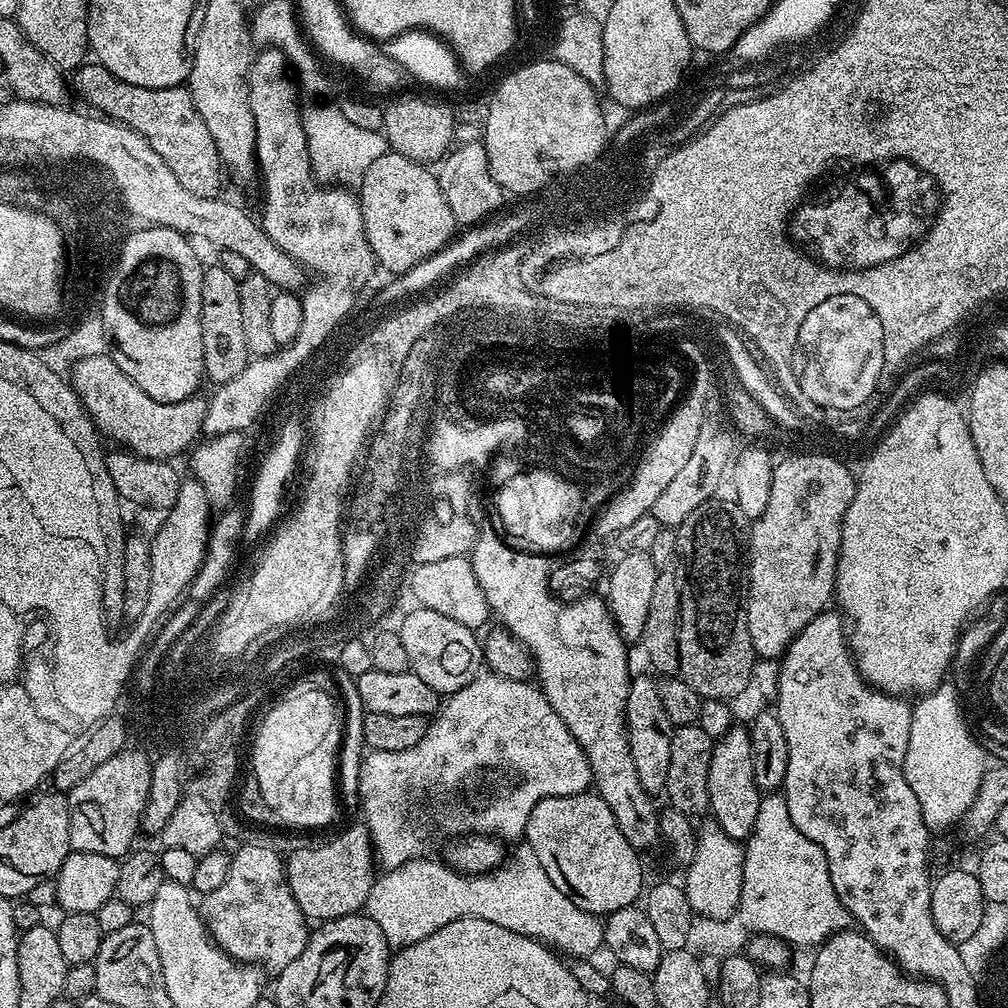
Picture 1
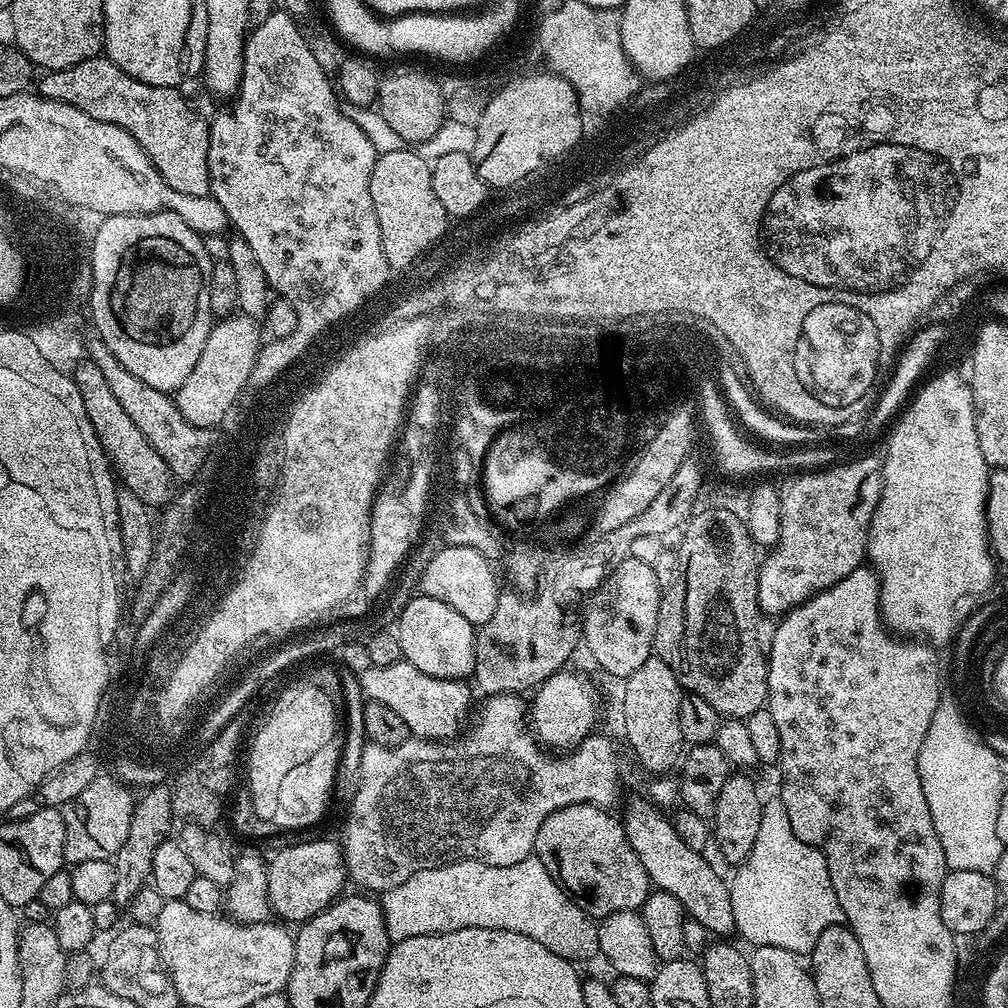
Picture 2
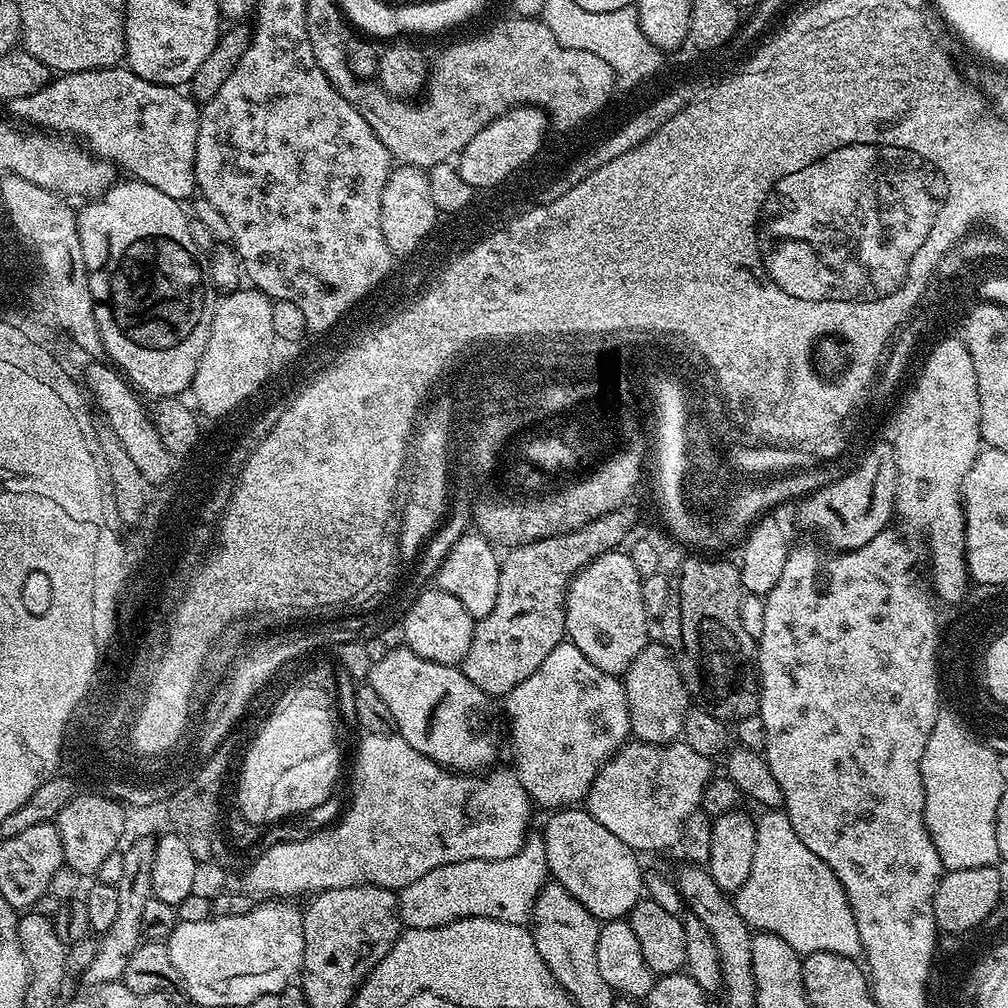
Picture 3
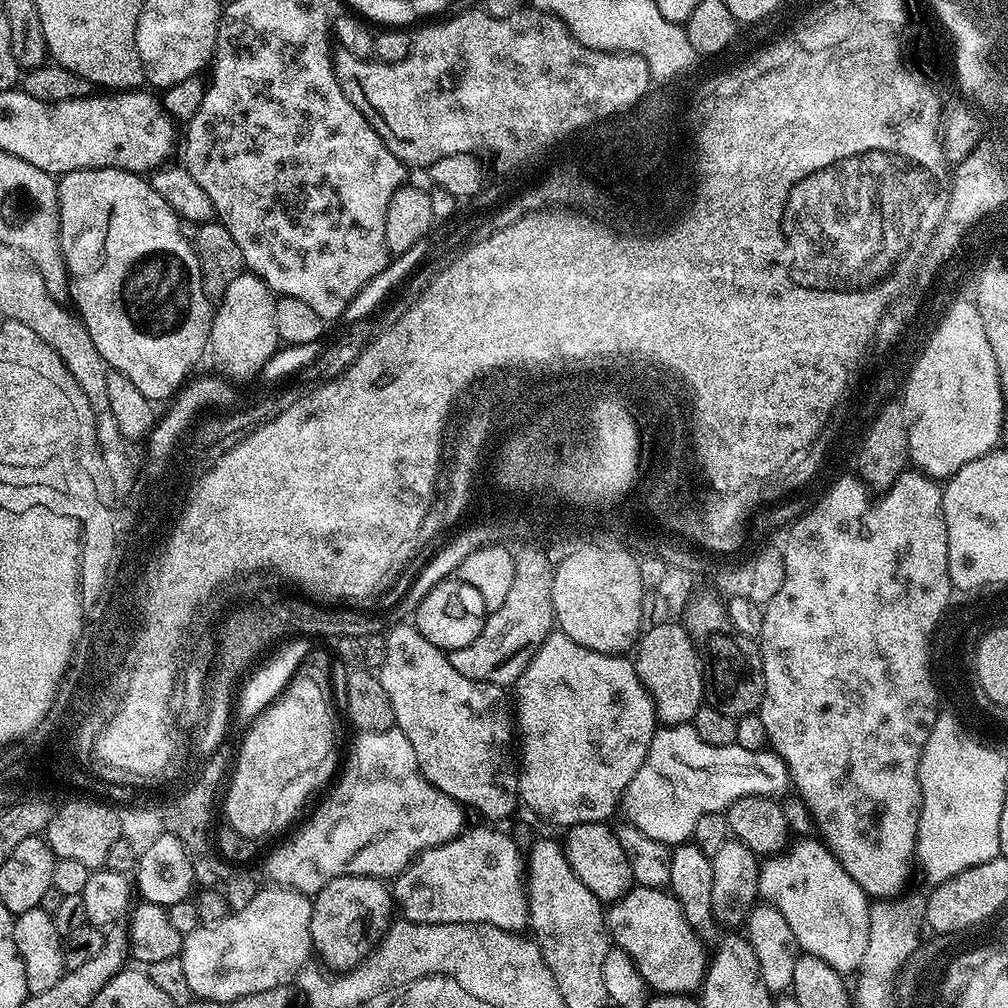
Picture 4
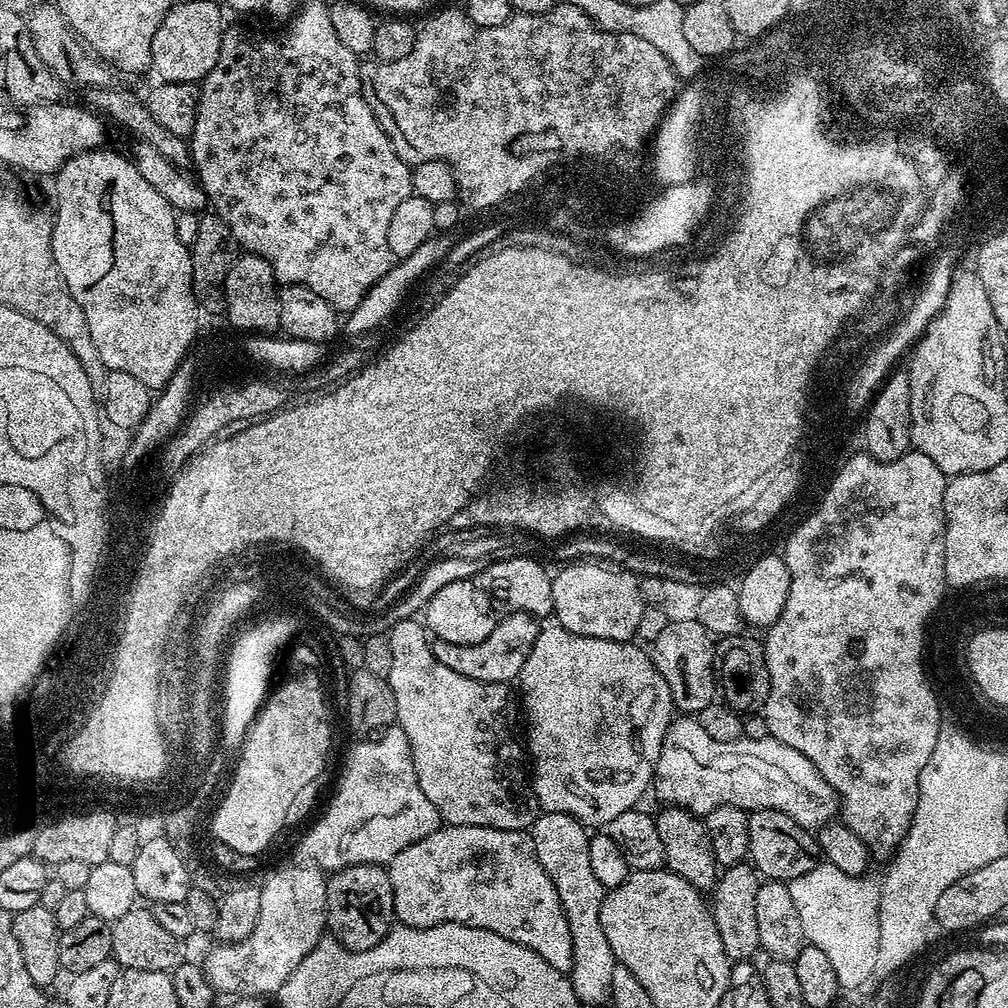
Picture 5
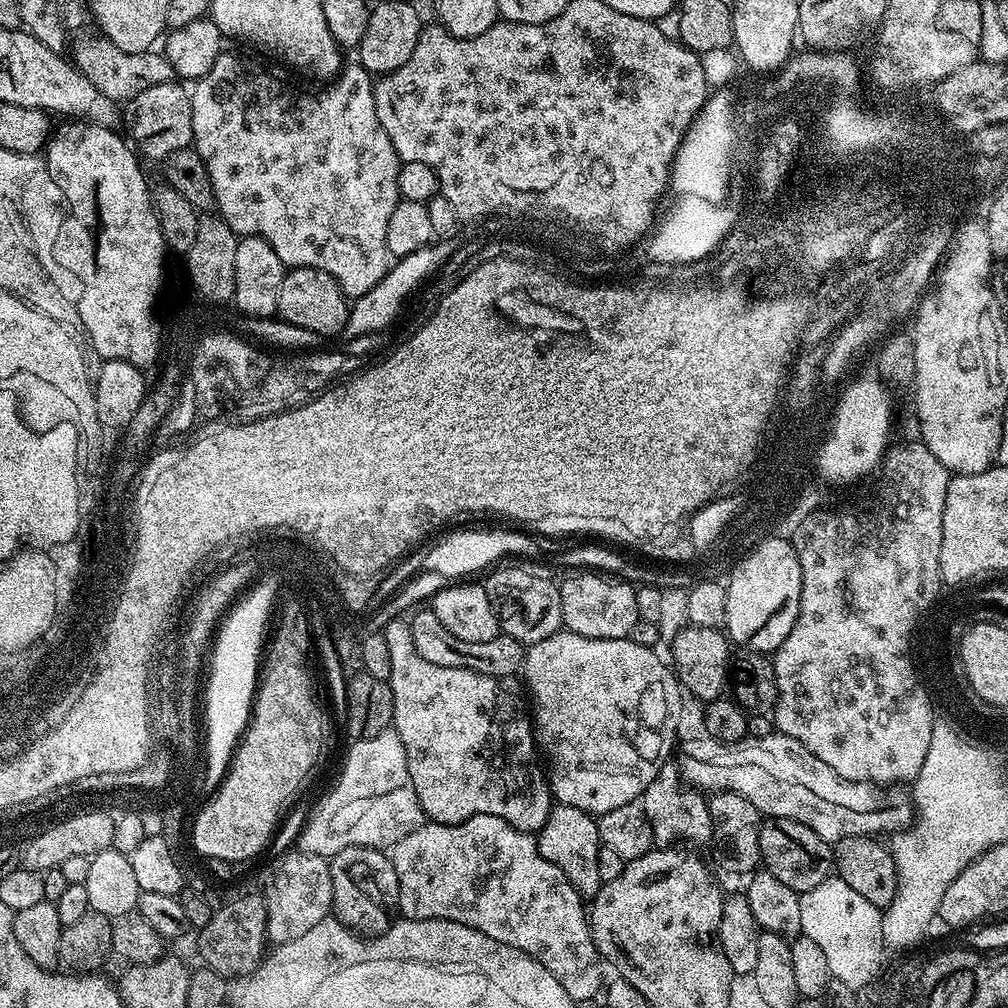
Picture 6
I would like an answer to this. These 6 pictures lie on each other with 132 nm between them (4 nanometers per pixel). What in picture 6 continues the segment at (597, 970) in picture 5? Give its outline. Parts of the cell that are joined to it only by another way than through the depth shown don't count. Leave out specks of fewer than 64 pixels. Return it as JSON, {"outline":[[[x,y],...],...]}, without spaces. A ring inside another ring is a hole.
{"outline":[[[556,804],[538,833],[542,856],[554,862],[554,866],[558,866],[566,874],[566,878],[584,898],[595,896],[601,885],[598,874],[598,854],[602,845],[597,821],[597,817],[574,806]]]}

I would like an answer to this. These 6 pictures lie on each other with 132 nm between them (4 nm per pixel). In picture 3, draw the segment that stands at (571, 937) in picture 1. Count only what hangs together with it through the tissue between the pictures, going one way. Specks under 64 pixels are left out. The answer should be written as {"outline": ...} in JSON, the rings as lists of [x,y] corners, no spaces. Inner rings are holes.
{"outline":[[[532,832],[520,852],[510,858],[450,863],[424,874],[401,889],[398,894],[401,921],[405,927],[418,929],[430,929],[466,917],[492,917],[525,925],[531,919],[537,896],[549,876],[543,835]]]}

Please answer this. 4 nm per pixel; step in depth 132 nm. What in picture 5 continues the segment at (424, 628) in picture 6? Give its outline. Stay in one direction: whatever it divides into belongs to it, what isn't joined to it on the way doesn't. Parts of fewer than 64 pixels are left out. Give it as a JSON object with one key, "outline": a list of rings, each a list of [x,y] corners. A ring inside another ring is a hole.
{"outline":[[[509,611],[509,616],[497,619],[494,630],[482,642],[477,644],[455,644],[445,640],[433,639],[431,641],[432,653],[442,666],[455,670],[458,674],[466,674],[466,678],[474,678],[478,682],[487,684],[508,684],[519,677],[524,669],[528,657],[527,651],[536,641],[541,625],[537,617],[523,611]]]}

